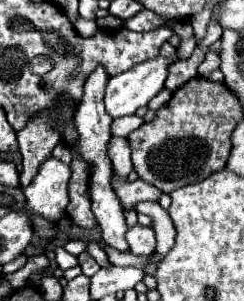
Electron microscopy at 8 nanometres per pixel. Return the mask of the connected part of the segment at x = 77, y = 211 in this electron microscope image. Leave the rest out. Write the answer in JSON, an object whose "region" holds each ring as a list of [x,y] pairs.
{"region":[[[73,159],[71,161],[71,183],[69,183],[69,205],[67,205],[67,217],[83,227],[83,229],[93,229],[97,227],[95,215],[91,211],[91,199],[87,191],[87,163],[83,159]]]}

